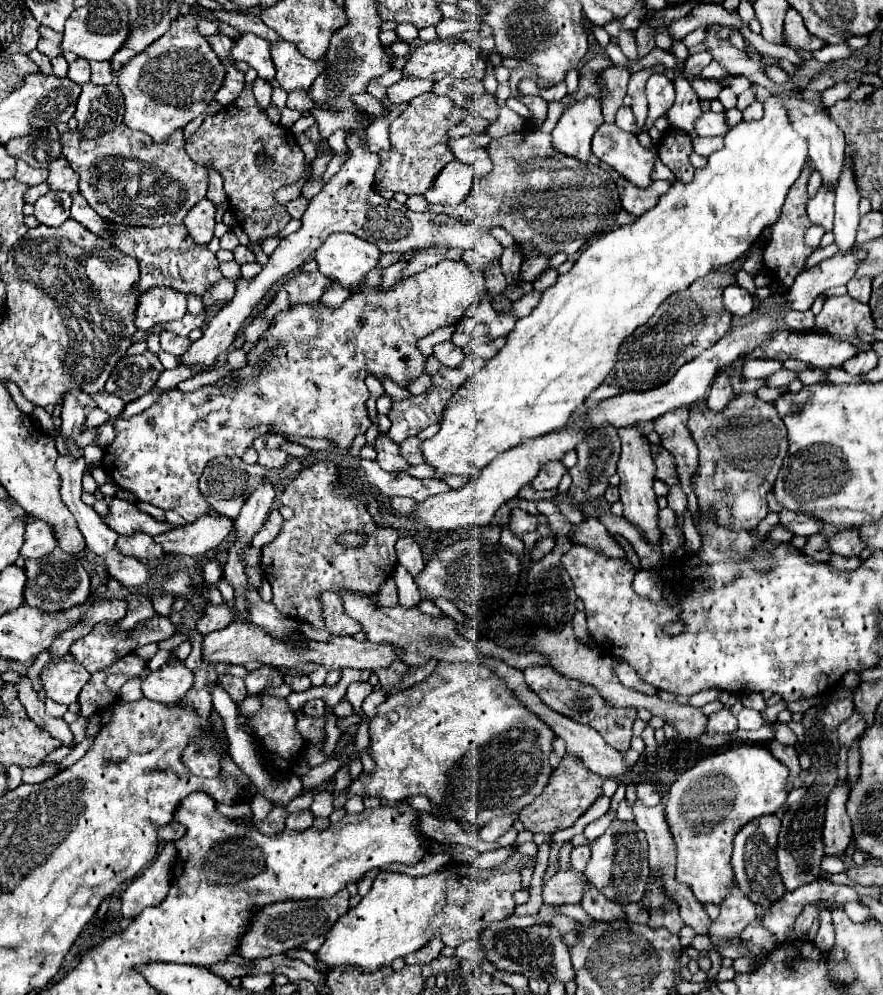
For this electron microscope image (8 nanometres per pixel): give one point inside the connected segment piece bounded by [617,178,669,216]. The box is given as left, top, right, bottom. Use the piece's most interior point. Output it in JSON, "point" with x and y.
{"point":[635,201]}

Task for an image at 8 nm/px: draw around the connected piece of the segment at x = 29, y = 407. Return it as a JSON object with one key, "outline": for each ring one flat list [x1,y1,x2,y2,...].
{"outline":[[6,381,3,384,5,388,9,391,12,399,14,400,18,408,23,413,27,415,31,415,35,406,23,396,18,386,14,382,11,382,11,381]]}

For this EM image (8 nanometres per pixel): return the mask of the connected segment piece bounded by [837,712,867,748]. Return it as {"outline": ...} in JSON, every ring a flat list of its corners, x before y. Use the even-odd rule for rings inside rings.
{"outline":[[853,712,853,716,849,720,845,720,839,728,837,728,837,734,839,734,839,746,841,748,851,748,853,742,865,732,867,724,861,720,861,716,857,716,857,712]]}

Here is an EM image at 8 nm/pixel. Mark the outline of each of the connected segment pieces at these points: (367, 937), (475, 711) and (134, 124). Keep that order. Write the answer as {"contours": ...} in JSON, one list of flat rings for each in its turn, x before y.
{"contours":[[[513,854,505,870,479,870,471,864,451,864,441,872,421,878,379,872,369,894,333,924,315,956,329,970,361,968,361,972,371,974,383,966,391,966,395,958,419,950,433,938,457,948,461,942,475,938,491,922,513,914,513,892,521,888,521,864,523,856]],[[437,664,435,672,423,682,411,686,403,694,387,698,377,716,369,722,371,746,369,754,375,768,365,774,361,772,347,790,333,792,333,808,345,808,349,796,369,798,407,798,425,796,437,806,437,818,441,820,467,820,481,828,491,820,493,812,517,814,531,804,549,780,549,752,553,732,527,708,521,708,509,696,505,684,497,688,477,688,477,680,497,678,483,664]],[[197,12,179,16,161,38,117,74,117,86,125,98,123,122,131,130,149,134,157,144,165,144,173,132,183,130,193,118,201,116,223,86,225,66,213,52,207,36,197,30,199,20]]]}

